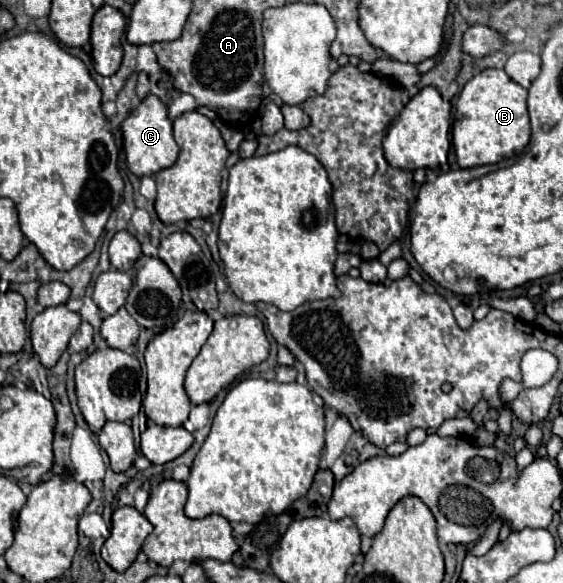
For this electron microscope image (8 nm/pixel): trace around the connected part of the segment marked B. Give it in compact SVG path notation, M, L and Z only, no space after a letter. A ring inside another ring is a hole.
M483 69L469 79L459 93L451 141L457 153L459 167L477 167L499 163L519 155L531 137L527 113L527 89L511 81L503 69Z

